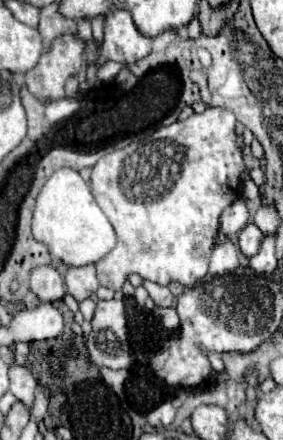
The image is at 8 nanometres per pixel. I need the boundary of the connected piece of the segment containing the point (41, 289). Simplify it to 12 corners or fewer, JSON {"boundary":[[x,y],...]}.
{"boundary":[[52,266],[32,270],[30,290],[48,302],[48,282],[64,282]]}

